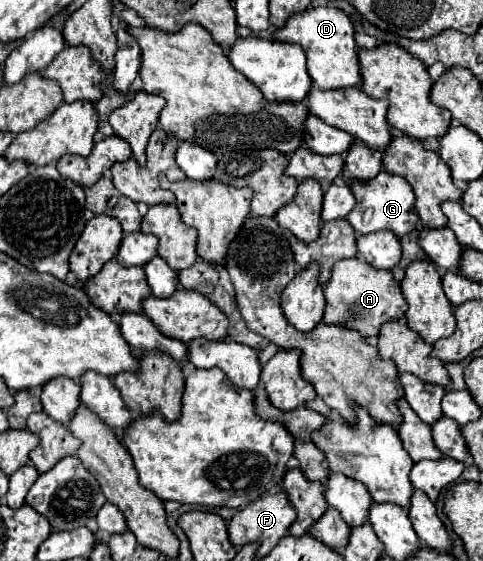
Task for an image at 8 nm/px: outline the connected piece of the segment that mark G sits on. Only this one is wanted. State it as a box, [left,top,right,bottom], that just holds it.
[347,170,417,238]

